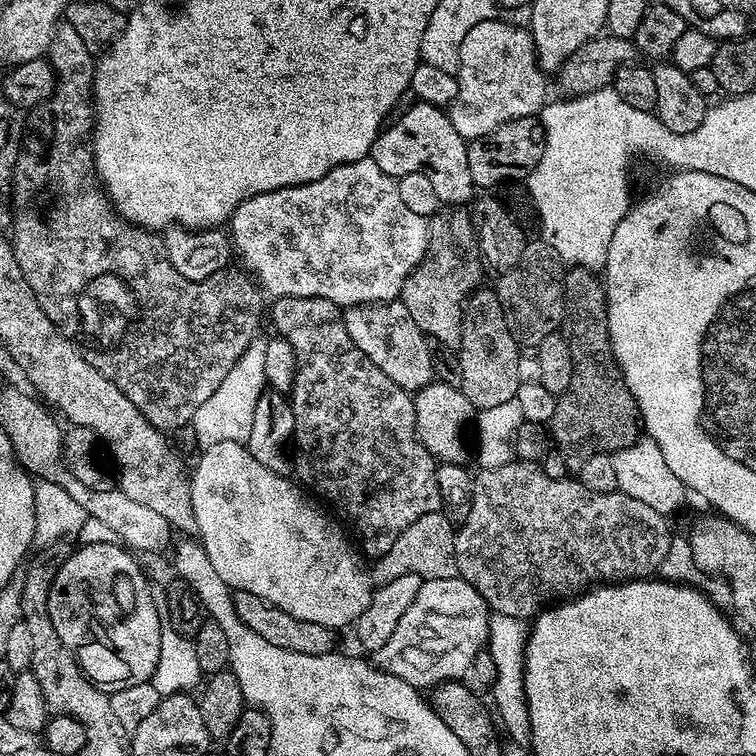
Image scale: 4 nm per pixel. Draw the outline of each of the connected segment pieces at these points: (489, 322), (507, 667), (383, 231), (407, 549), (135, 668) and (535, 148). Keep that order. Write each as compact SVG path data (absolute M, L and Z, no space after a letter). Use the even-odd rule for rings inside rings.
M481 287L468 297L462 314L462 338L458 345L458 355L462 366L460 391L470 398L473 409L498 406L501 402L516 399L516 391L522 382L520 376L521 345L510 334L502 306L491 287Z
M492 614L489 618L489 634L486 650L490 658L494 658L497 677L490 687L492 700L491 707L498 717L499 723L504 723L503 731L509 732L515 743L527 745L532 731L528 717L528 703L524 689L524 648L528 644L529 625L518 618L510 618L506 614ZM496 707L496 708L495 708ZM500 715L500 716L499 716ZM501 720L501 721L500 721Z
M365 158L346 162L314 182L246 198L230 221L235 255L244 259L243 267L272 298L326 298L341 309L397 299L406 278L428 253L430 235L427 218L404 201L396 184L393 177L378 170L378 162Z
M443 511L426 514L418 518L418 522L406 526L406 530L398 534L398 542L394 542L386 554L375 557L373 564L376 565L371 565L370 575L376 586L394 582L394 578L402 578L402 574L418 574L421 581L457 575L456 528Z
M115 544L83 545L77 547L73 556L68 556L56 569L56 577L50 586L48 609L50 622L62 638L62 646L80 664L85 676L97 686L108 690L147 684L158 666L158 654L162 646L160 626L162 617L152 601L153 589L135 555L127 547Z
M535 115L514 118L499 125L496 130L468 141L468 161L470 162L470 178L473 185L480 190L494 190L507 180L527 181L528 175L538 166L544 153L544 127Z

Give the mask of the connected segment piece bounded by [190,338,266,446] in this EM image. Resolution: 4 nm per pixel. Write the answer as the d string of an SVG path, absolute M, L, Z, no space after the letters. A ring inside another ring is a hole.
M257 338L250 347L234 362L230 374L222 378L222 386L198 406L194 414L190 431L196 435L200 446L214 442L238 442L244 444L250 438L250 426L254 422L254 406L258 406L258 398L266 390L263 367L265 365L265 341Z

